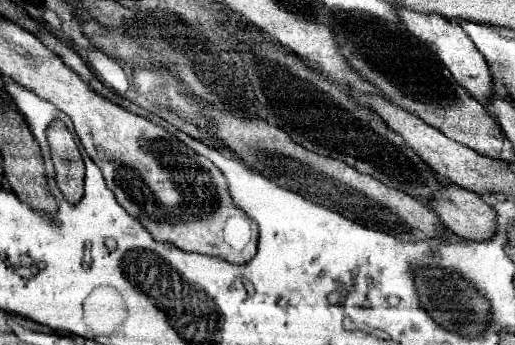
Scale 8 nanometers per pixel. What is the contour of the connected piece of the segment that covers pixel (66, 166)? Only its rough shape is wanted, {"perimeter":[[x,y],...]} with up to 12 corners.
{"perimeter":[[63,122],[49,128],[57,186],[71,204],[83,196],[83,158]]}

